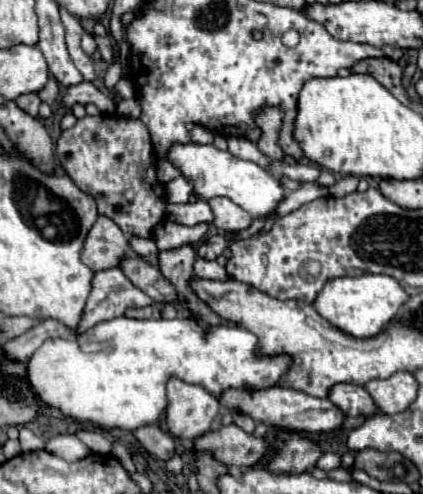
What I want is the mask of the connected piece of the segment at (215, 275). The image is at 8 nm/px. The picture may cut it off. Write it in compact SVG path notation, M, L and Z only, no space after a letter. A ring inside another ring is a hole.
M196 257L194 273L196 277L202 277L202 279L220 279L220 281L228 279L226 269L222 265L218 265L216 261L202 261L202 257Z

